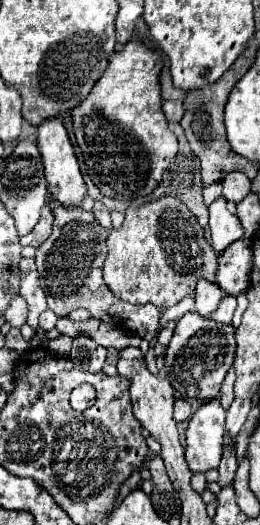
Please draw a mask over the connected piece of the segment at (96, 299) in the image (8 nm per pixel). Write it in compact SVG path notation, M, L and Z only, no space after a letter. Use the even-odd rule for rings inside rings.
M54 207L54 227L52 235L36 249L36 267L40 273L40 285L46 293L48 307L58 315L64 317L72 309L86 309L92 317L106 321L116 327L126 327L126 331L136 333L146 339L154 341L156 329L160 323L160 311L154 305L132 305L118 299L102 279L102 263L106 259L106 237L108 231L100 227L96 217L82 207Z

